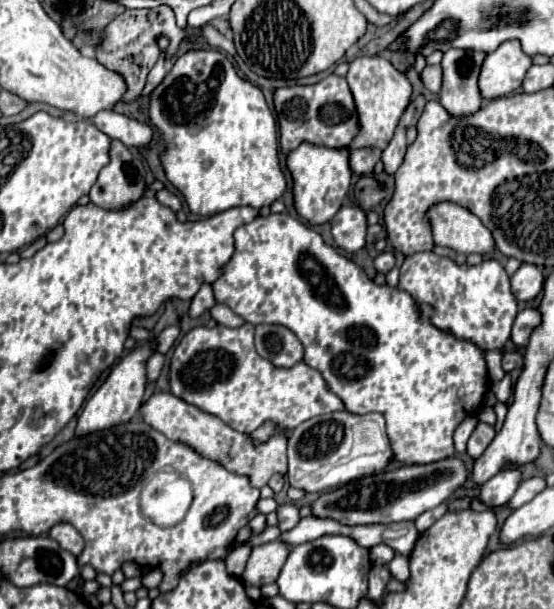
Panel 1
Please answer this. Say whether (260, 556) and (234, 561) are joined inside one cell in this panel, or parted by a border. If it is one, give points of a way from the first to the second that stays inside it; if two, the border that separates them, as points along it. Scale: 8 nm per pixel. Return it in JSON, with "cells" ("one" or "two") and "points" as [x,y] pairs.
{"cells":"two","points":[[240,578],[242,572],[245,570],[246,560],[249,558],[252,548]]}

